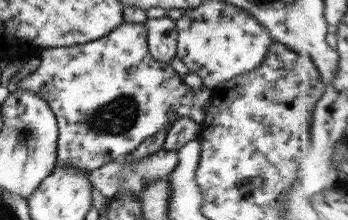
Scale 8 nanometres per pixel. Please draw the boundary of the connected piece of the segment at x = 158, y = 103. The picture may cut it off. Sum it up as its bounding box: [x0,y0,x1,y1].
[17,22,211,172]

